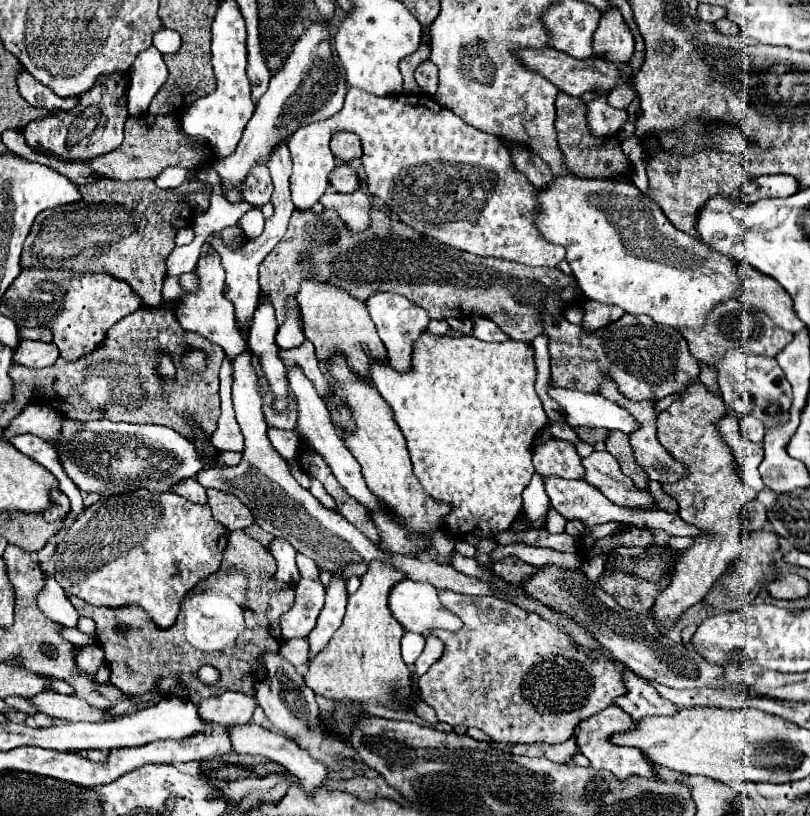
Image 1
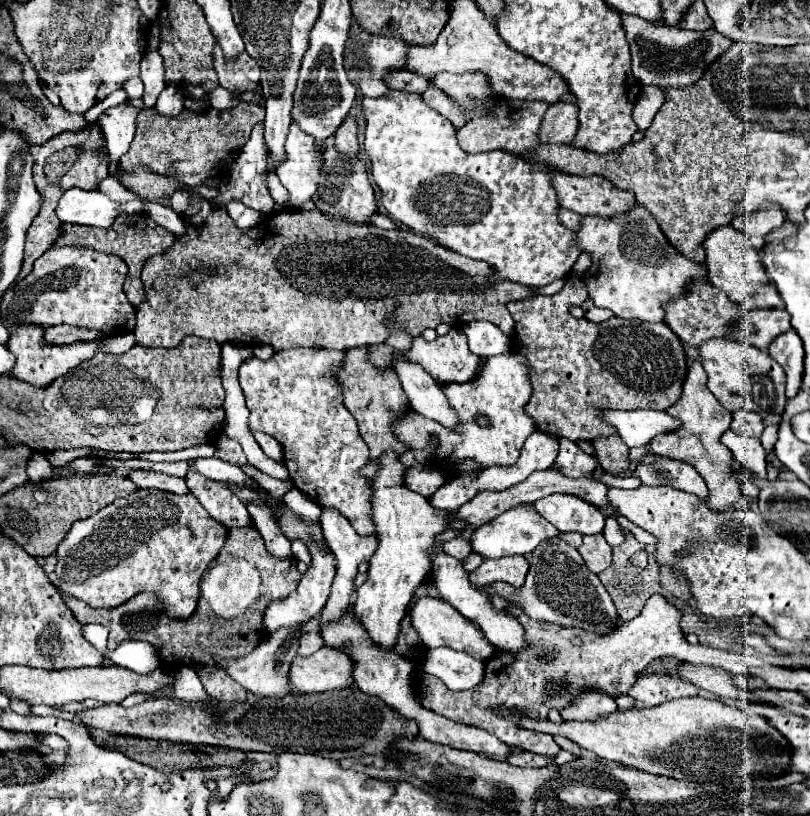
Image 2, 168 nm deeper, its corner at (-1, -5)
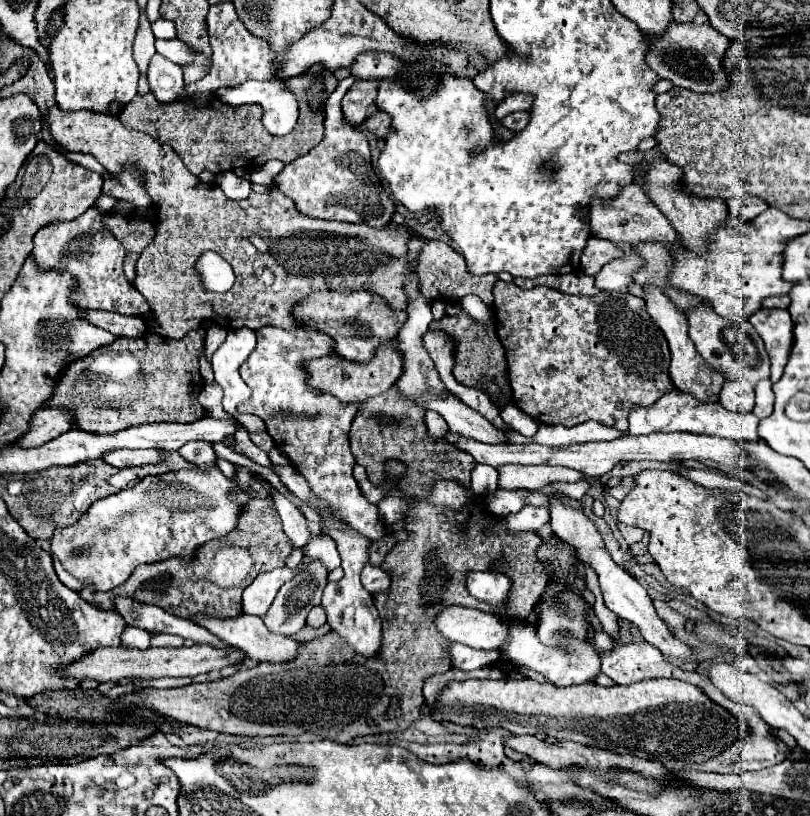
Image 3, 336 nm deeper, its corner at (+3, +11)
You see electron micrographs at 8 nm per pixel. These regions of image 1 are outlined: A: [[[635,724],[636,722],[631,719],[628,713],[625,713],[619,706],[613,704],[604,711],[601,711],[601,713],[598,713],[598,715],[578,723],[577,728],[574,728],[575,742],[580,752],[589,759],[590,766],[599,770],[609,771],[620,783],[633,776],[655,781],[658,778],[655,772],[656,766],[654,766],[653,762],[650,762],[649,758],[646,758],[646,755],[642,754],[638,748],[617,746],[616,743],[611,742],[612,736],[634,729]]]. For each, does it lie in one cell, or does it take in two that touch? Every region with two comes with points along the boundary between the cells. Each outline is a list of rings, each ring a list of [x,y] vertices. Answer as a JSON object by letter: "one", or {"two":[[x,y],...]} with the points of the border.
{"A":"one"}

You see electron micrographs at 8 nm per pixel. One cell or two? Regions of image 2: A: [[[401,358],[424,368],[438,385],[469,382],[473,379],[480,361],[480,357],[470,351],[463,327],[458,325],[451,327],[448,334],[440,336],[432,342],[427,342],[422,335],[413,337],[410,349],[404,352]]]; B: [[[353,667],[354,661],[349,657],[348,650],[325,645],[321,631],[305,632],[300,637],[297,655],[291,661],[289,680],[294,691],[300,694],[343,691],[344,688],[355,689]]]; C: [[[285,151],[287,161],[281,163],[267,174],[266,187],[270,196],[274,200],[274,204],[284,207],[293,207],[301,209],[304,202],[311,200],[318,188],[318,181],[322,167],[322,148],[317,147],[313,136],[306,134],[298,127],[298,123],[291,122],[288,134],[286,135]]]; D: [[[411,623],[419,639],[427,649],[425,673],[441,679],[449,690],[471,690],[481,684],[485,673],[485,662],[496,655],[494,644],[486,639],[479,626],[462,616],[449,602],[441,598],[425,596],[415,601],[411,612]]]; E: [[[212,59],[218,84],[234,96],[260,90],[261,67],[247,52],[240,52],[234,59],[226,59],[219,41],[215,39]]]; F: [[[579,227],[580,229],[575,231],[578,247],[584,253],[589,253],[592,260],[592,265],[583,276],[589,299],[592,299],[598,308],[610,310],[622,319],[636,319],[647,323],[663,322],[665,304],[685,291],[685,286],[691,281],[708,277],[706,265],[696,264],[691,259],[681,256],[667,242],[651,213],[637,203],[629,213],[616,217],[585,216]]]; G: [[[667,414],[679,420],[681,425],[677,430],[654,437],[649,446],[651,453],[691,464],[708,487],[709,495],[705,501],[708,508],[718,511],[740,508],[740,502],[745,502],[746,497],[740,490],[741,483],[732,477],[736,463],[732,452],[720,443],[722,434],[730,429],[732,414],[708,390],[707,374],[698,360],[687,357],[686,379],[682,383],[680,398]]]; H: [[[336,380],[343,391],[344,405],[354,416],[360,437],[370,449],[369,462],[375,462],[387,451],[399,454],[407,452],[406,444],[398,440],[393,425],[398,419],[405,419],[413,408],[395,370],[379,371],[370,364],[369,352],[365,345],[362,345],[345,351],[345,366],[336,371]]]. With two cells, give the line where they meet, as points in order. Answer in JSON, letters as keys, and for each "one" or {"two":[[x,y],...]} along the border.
{"A":"one","B":{"two":[[325,645],[310,655],[297,655]]},"C":{"two":[[275,171],[281,185],[289,195],[289,206]]},"D":{"two":[[427,649],[444,645],[457,651],[465,651],[484,663]]},"E":"one","F":"one","G":"one","H":"one"}

